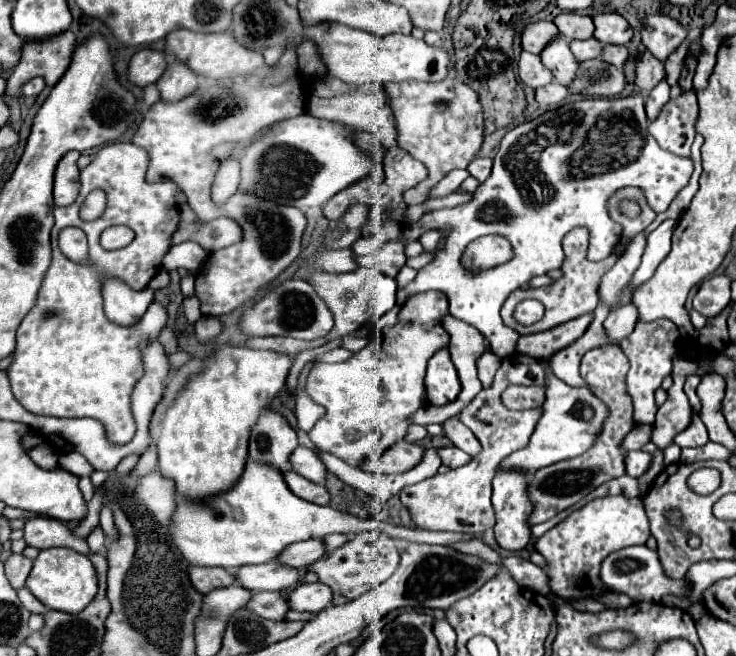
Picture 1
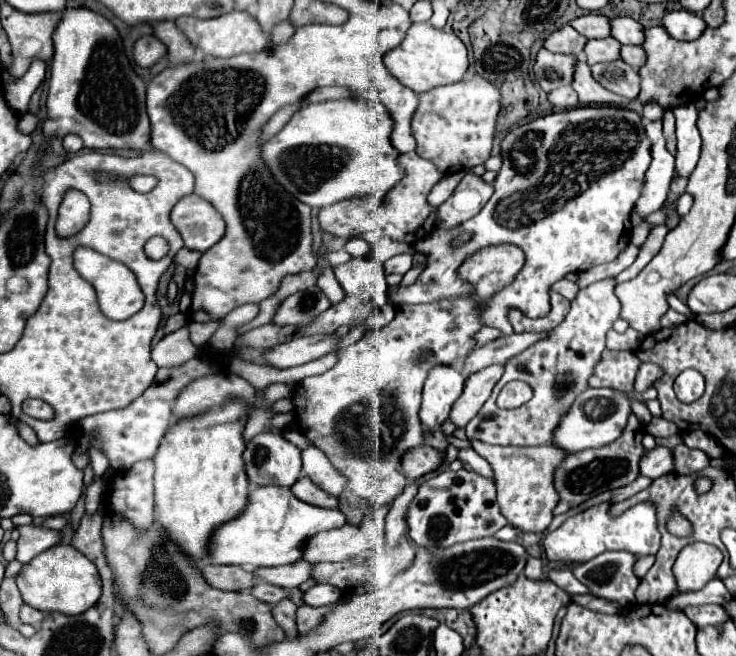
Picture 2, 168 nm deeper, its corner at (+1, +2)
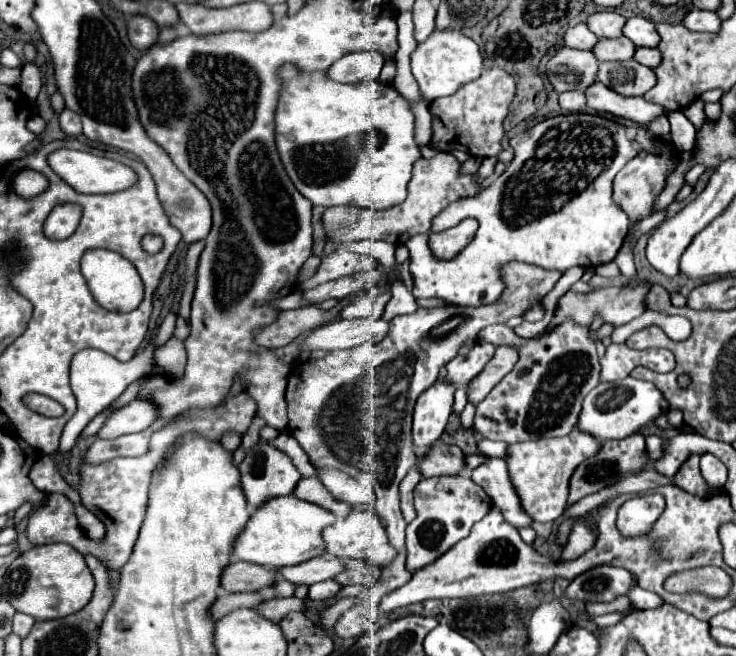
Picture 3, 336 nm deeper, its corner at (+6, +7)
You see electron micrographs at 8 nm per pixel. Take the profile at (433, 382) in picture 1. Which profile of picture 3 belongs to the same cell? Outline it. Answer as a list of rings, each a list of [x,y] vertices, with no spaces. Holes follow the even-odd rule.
[[[437,380],[425,390],[415,404],[413,414],[413,444],[415,448],[431,446],[445,430],[453,408],[455,386]]]

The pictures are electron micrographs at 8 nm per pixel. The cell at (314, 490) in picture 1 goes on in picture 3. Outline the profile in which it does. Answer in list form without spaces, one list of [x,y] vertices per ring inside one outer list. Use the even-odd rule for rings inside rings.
[[[301,478],[293,490],[293,496],[305,502],[313,502],[325,510],[331,510],[335,516],[347,516],[351,512],[351,506],[333,498],[325,486],[319,482],[319,478]]]

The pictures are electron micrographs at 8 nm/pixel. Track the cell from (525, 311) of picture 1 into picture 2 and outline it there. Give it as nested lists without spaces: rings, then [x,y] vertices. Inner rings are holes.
[[[576,107],[570,111],[552,113],[532,123],[512,129],[502,141],[504,165],[494,181],[494,195],[482,207],[482,211],[452,227],[438,227],[424,241],[418,243],[420,253],[426,255],[426,269],[420,273],[416,283],[408,289],[400,289],[392,295],[394,303],[432,303],[440,299],[458,297],[471,298],[473,287],[458,277],[458,267],[482,247],[492,245],[516,245],[526,255],[526,267],[518,273],[518,279],[494,297],[486,300],[482,307],[482,321],[488,327],[496,327],[502,335],[510,335],[512,325],[508,319],[509,309],[518,309],[530,319],[546,317],[550,313],[550,287],[568,273],[588,271],[594,265],[614,261],[620,251],[630,243],[630,211],[640,197],[644,173],[652,161],[650,141],[640,123],[640,115],[620,107]],[[460,233],[472,233],[474,239],[458,249],[452,249],[452,239]]]

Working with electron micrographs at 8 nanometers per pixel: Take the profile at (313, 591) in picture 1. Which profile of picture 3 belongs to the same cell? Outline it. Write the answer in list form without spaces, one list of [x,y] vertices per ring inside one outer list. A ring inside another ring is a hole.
[[[335,580],[317,582],[317,584],[311,584],[311,586],[309,586],[309,598],[323,602],[323,600],[335,596],[335,594],[339,592],[339,588],[341,588],[341,586],[339,586]]]

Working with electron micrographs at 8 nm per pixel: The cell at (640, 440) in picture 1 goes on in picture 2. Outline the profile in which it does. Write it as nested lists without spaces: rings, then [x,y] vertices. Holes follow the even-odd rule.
[[[652,419],[652,423],[646,427],[646,431],[654,437],[670,437],[670,435],[676,435],[678,433],[678,427],[666,419]]]

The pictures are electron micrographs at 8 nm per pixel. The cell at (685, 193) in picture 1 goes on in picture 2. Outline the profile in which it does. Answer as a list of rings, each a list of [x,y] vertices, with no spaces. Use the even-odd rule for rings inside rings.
[[[664,224],[655,226],[646,241],[639,247],[639,253],[634,263],[615,278],[616,284],[636,277],[659,252],[667,233],[668,229]]]

